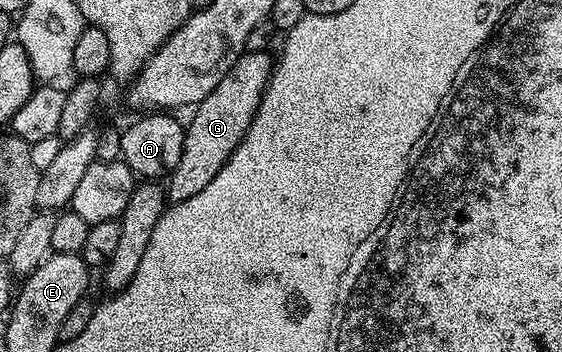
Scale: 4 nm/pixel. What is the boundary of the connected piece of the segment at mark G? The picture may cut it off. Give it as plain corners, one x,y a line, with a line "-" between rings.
246,51
235,61
235,65
231,65
231,69
227,69
227,77
223,77
223,81
219,81
219,85
215,85
215,89
207,93
203,102
192,108
193,116
187,119
183,137
183,153
179,157
179,165
175,165
175,169
167,176
167,199
170,204
182,203
187,201
187,197
195,197
195,193
201,192
215,178
215,173
223,169
223,165
229,160
231,153
235,153
247,129
253,124
253,118
257,115
274,66
275,59
269,51

